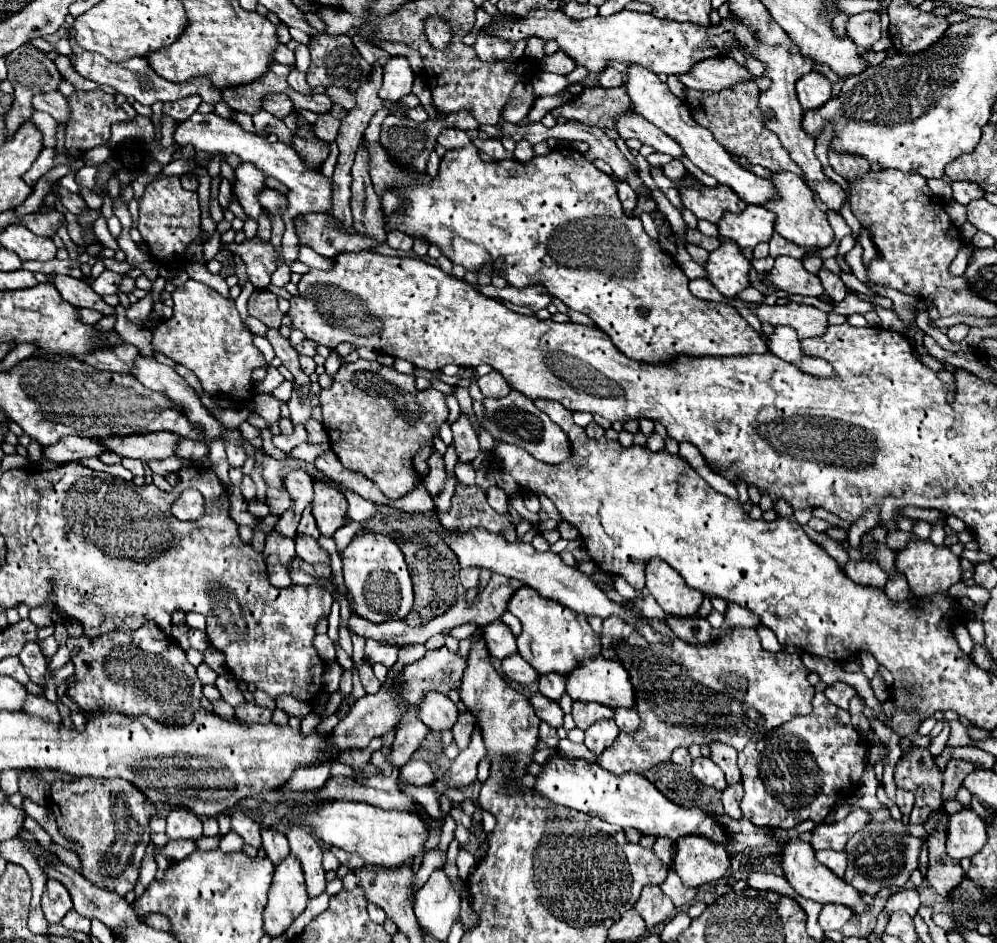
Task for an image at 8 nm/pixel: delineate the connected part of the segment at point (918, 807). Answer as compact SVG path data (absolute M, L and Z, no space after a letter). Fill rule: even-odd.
M910 747L906 755L900 759L894 779L896 785L902 789L914 791L915 805L909 815L909 823L924 825L930 817L930 809L940 811L944 809L942 799L942 779L932 779L932 771L928 771L932 755L924 747ZM924 813L924 815L922 815Z

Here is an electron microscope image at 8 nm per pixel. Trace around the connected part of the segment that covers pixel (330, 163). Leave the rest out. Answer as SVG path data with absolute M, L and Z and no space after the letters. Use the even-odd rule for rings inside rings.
M335 141L327 142L330 147L330 155L328 159L323 163L320 171L329 179L332 179L332 175L337 163L337 157L339 155L338 146Z

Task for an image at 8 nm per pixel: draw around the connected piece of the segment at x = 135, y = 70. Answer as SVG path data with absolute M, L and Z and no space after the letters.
M70 31L70 45L72 45L72 51L74 51L74 55L70 57L70 61L72 61L72 65L76 67L76 71L82 77L86 77L90 81L96 81L98 85L110 85L118 93L122 93L126 97L134 97L142 105L148 105L150 107L150 105L154 105L158 101L162 101L162 103L164 101L178 101L178 99L188 97L188 95L194 95L194 93L198 93L202 97L202 101L206 101L206 103L218 103L218 101L222 101L220 91L212 85L212 81L208 77L188 79L184 83L168 83L166 79L158 77L152 71L152 67L148 65L148 61L144 57L134 57L134 59L124 61L124 63L112 63L112 61L104 59L102 55L96 55L96 53L90 53L90 51L82 51L80 47L76 47L76 41L72 37L72 31Z

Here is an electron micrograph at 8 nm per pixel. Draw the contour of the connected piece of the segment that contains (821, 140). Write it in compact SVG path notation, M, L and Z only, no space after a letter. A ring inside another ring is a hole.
M827 124L821 134L815 140L815 155L818 160L821 162L823 169L829 166L828 161L828 149L829 141L832 138L833 127L831 124Z

